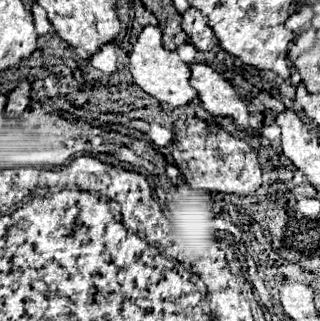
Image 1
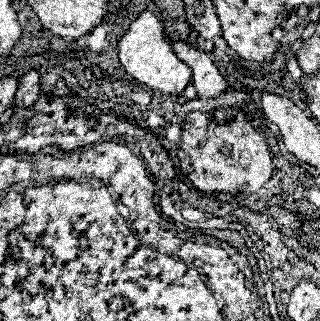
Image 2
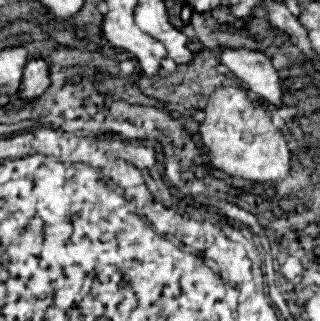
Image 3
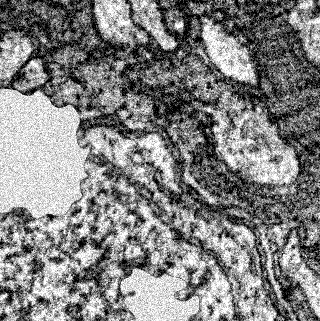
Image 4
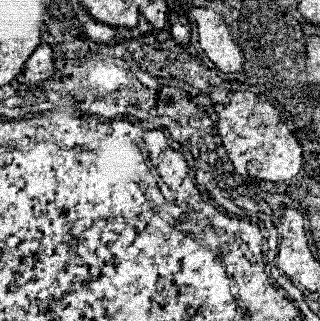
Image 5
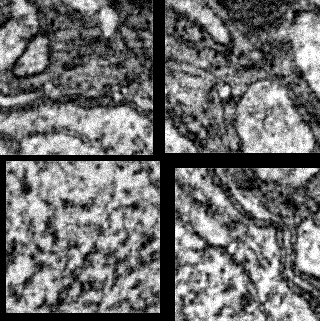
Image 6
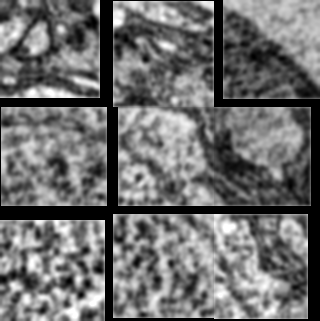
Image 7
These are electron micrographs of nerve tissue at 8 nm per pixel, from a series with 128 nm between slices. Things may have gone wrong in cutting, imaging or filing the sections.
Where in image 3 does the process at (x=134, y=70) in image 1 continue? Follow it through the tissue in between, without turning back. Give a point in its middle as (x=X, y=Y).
(x=119, y=25)

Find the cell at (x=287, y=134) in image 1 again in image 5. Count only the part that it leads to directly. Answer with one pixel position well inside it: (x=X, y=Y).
(x=215, y=38)

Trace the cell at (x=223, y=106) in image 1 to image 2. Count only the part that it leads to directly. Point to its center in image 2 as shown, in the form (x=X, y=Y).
(x=206, y=79)

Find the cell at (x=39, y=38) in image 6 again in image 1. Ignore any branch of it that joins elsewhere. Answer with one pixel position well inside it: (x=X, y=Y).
(x=19, y=100)

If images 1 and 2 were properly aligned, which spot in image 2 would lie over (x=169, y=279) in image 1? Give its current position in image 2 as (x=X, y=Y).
(x=164, y=282)

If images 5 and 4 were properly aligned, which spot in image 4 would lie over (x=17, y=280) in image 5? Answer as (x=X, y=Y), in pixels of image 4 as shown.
(x=20, y=280)

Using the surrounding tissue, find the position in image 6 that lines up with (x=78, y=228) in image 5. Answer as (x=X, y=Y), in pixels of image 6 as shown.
(x=83, y=219)

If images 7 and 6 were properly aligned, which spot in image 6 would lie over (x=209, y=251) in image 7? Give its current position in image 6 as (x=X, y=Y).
(x=217, y=260)

